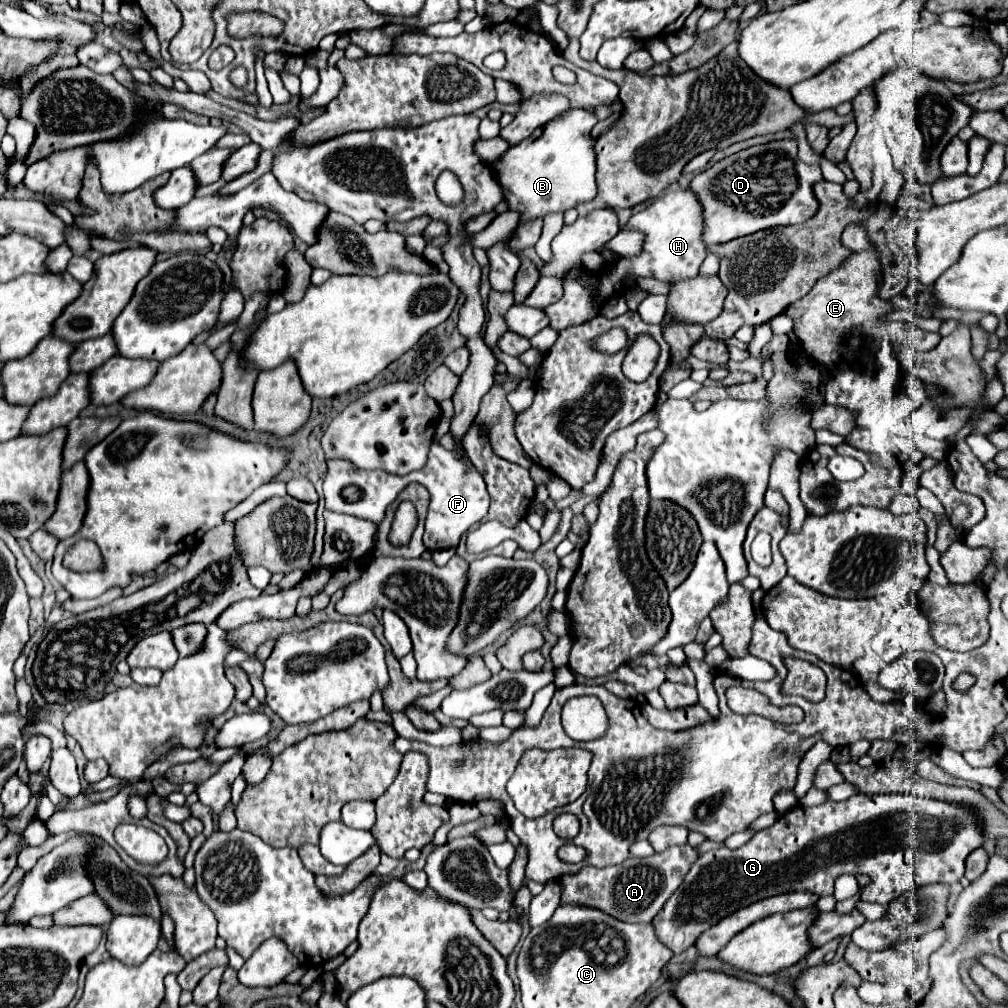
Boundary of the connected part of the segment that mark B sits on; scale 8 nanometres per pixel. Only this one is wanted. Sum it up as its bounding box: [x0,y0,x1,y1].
[491,110,597,224]

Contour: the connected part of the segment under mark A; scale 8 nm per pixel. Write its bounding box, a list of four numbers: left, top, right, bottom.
[561,846,697,922]

